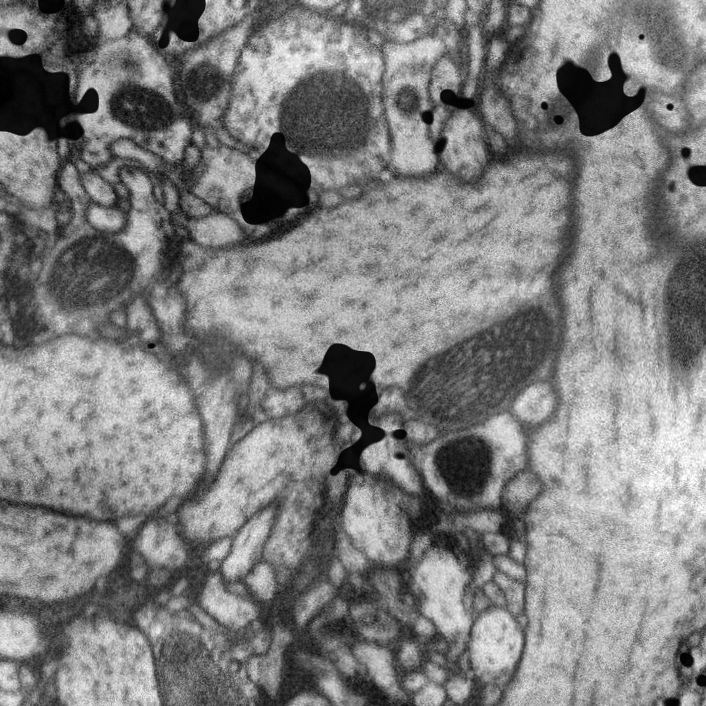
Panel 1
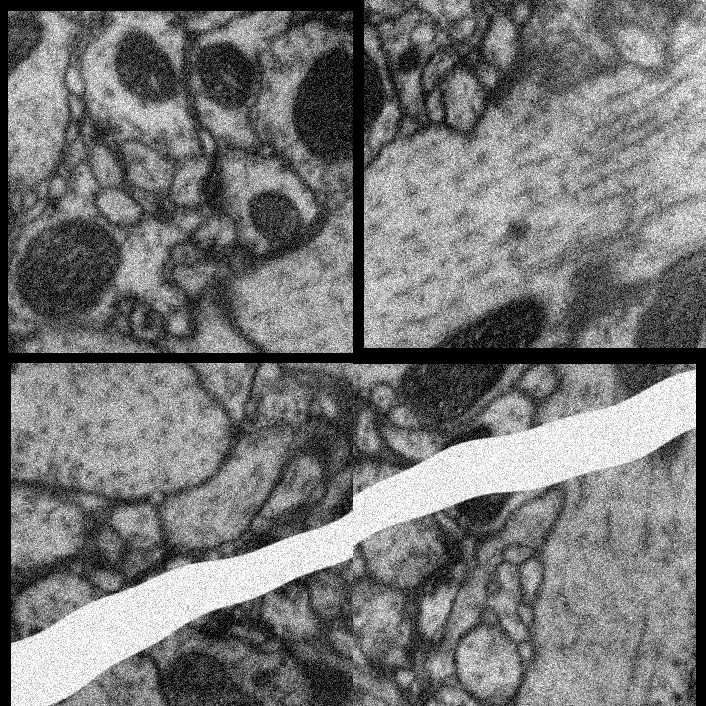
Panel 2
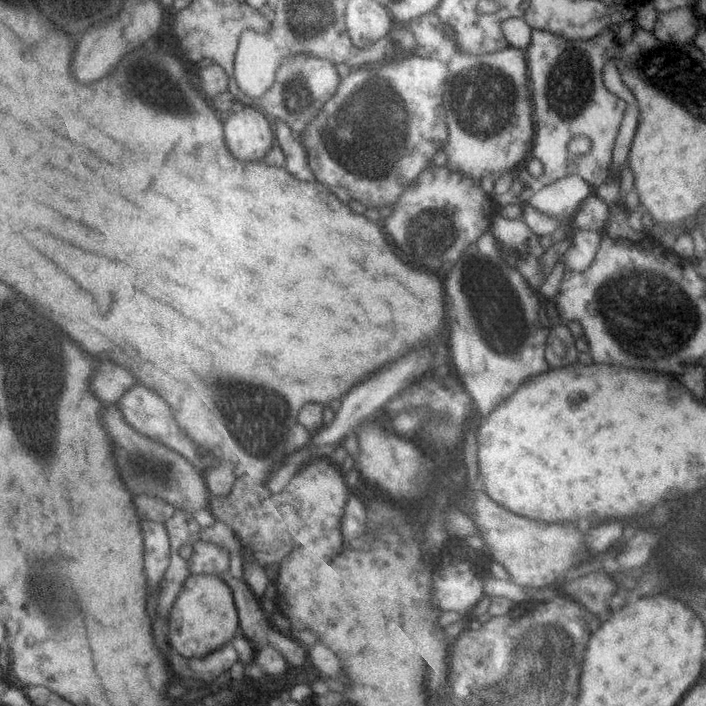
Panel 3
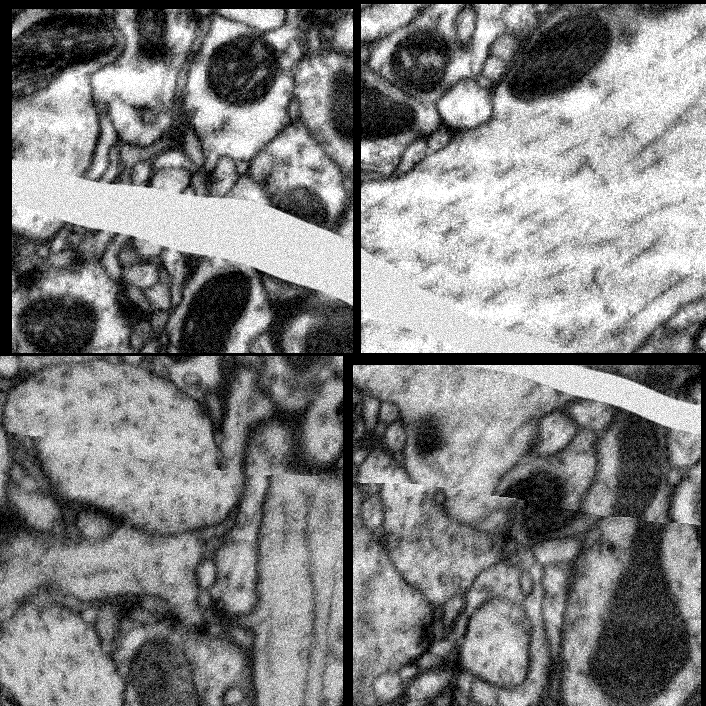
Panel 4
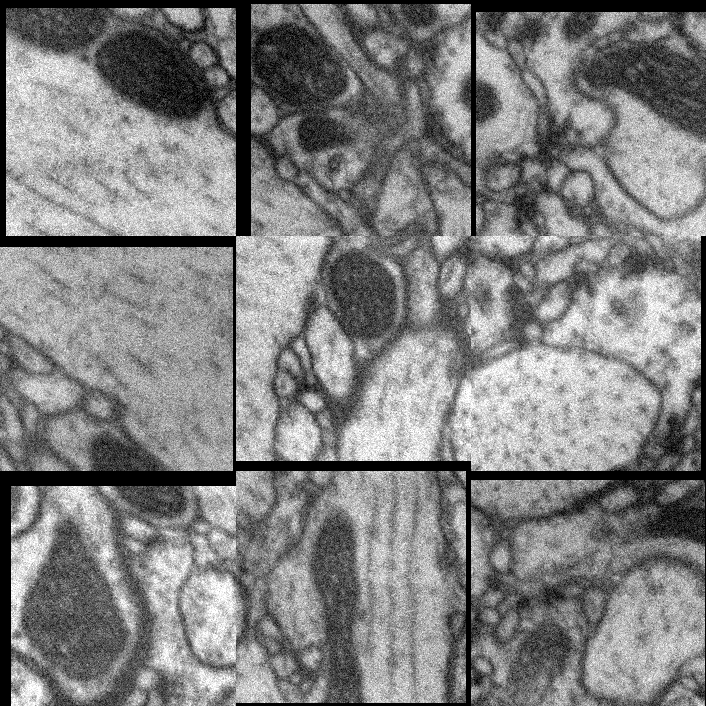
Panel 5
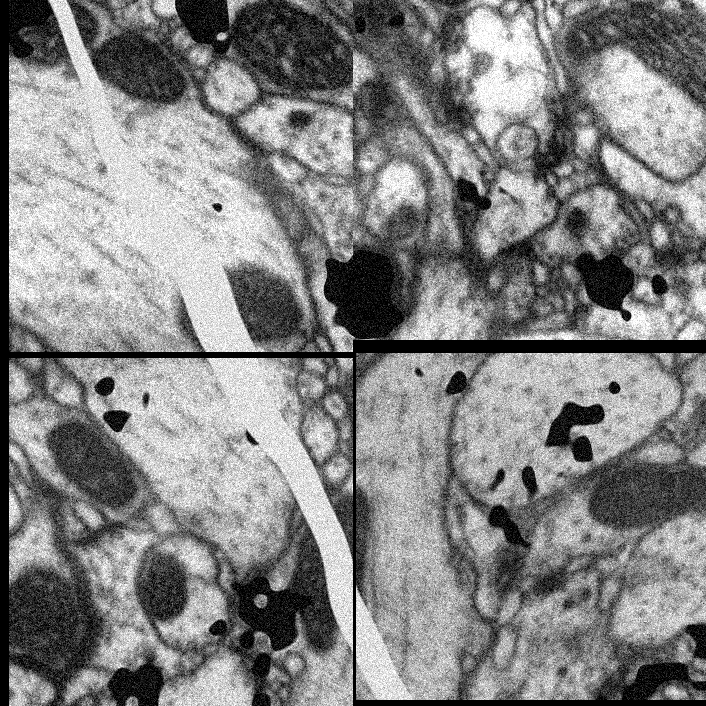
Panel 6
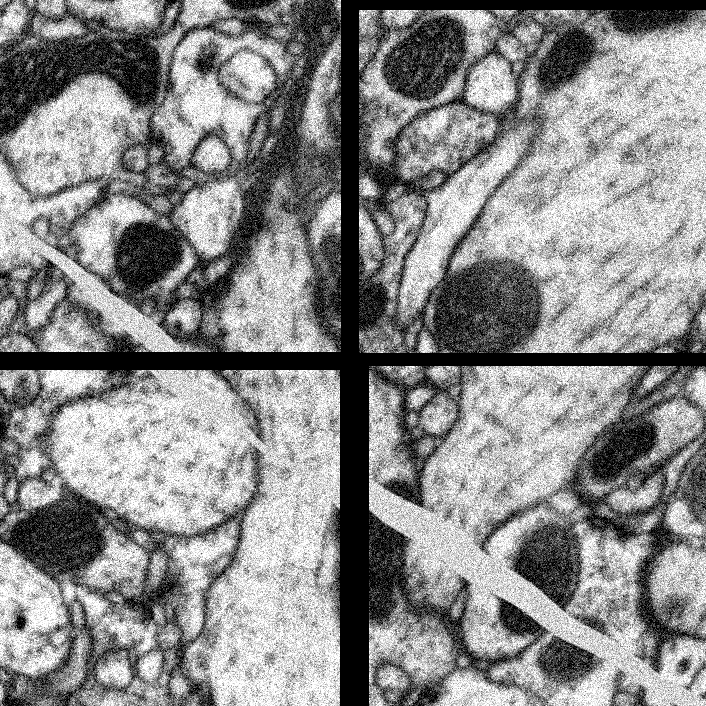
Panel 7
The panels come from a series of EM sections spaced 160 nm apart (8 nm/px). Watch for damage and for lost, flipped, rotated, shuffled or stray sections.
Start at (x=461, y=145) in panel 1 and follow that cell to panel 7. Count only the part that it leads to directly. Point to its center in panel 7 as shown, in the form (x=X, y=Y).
(x=490, y=86)

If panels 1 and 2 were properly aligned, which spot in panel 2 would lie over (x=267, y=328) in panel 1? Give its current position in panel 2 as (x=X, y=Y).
(x=263, y=336)

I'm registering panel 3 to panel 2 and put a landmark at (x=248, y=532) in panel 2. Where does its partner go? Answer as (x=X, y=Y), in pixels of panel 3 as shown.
(x=470, y=555)

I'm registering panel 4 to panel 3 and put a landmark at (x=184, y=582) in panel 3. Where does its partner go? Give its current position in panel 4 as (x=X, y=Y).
(x=514, y=625)

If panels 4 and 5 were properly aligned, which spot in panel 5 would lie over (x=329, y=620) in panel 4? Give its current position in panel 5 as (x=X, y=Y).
(x=369, y=596)

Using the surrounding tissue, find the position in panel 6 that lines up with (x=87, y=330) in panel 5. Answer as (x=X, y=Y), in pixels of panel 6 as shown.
(x=81, y=312)

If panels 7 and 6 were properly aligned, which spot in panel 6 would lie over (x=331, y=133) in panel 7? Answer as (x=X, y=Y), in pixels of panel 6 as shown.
(x=394, y=125)

